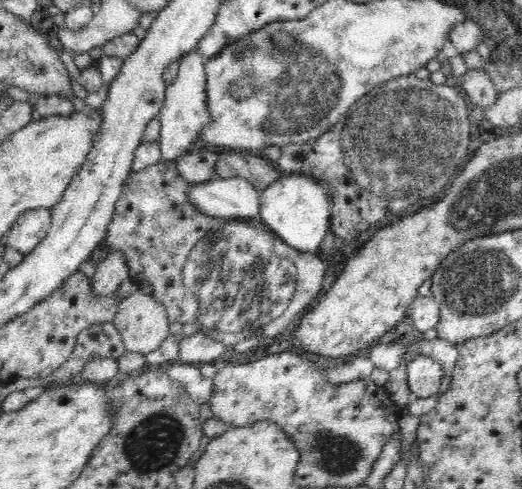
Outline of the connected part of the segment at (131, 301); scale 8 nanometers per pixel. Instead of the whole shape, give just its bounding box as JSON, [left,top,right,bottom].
[113,289,171,355]

